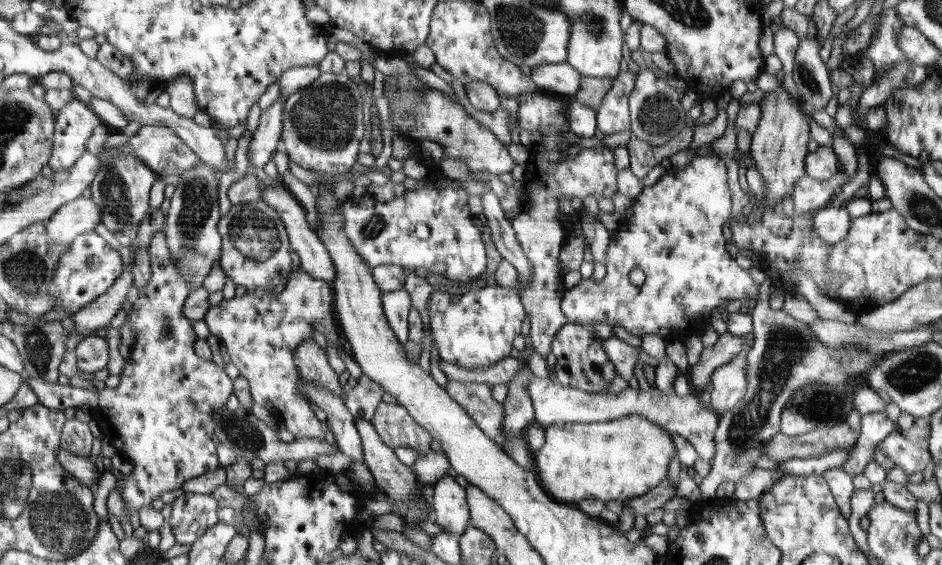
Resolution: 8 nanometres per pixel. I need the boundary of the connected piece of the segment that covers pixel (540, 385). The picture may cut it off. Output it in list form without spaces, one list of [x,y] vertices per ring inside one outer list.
[[[535,375],[530,378],[528,382],[528,393],[530,393],[530,399],[532,399],[532,406],[535,409],[535,420],[547,427],[550,425],[562,425],[566,423],[595,423],[595,422],[608,422],[610,420],[616,420],[622,418],[622,416],[630,416],[630,414],[638,414],[642,418],[646,418],[653,421],[656,425],[662,425],[664,429],[670,433],[678,432],[682,438],[686,438],[697,451],[699,460],[712,464],[712,460],[716,454],[716,441],[714,441],[714,432],[718,428],[718,422],[720,414],[708,407],[704,407],[702,401],[695,392],[691,392],[687,396],[678,396],[676,393],[670,393],[670,395],[662,395],[658,389],[651,388],[648,391],[643,389],[634,390],[629,386],[620,391],[620,393],[590,393],[584,392],[577,388],[567,387],[560,383],[558,380],[551,381],[549,378],[539,378]]]

